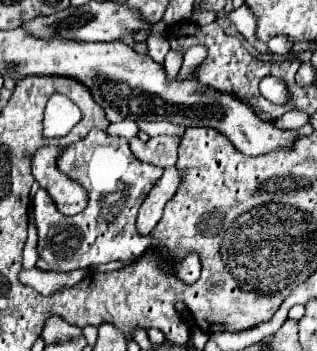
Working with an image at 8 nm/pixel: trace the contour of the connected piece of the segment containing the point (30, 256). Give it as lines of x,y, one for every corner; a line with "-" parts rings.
33,215
29,217
29,237
23,249
22,266
24,269
32,269
37,263
37,229
33,223

